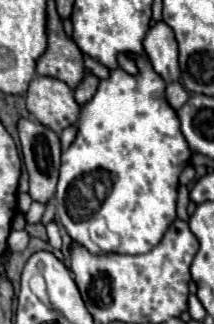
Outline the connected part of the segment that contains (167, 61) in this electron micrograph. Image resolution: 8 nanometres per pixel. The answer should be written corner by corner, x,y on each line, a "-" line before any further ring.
156,22
148,34
142,40
142,48
146,56
150,58
154,70
166,80
178,80
180,68
178,68
178,44
174,40
174,32
166,22

